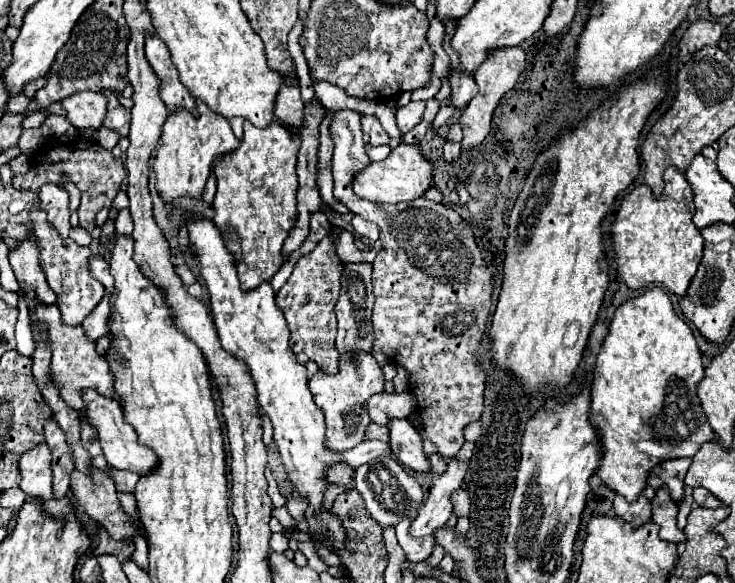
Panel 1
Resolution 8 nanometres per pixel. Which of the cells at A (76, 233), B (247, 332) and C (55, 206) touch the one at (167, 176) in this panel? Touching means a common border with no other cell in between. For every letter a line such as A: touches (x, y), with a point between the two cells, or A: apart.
A: apart
B: touches (194, 220)
C: apart

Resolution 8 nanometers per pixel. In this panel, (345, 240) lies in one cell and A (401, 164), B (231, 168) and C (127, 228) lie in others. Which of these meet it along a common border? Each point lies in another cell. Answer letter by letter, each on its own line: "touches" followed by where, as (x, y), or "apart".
A: apart
B: apart
C: apart

